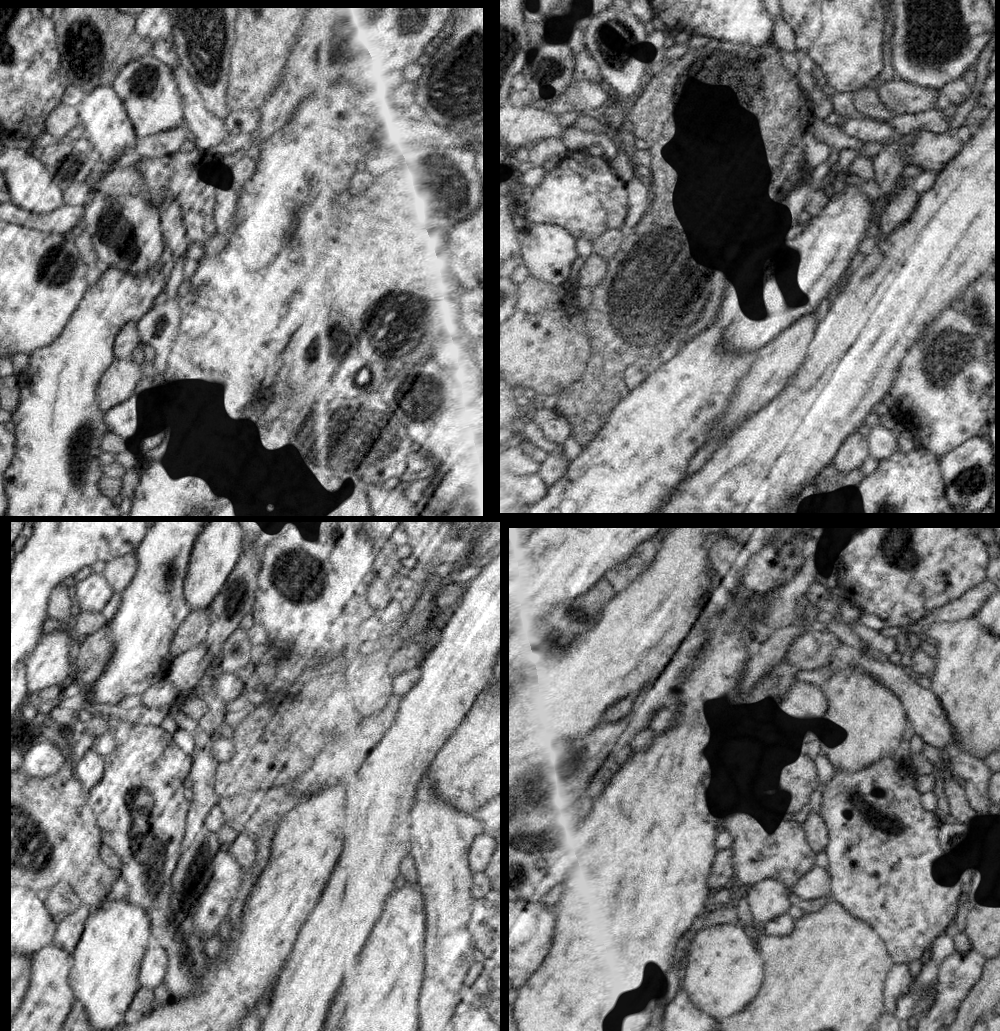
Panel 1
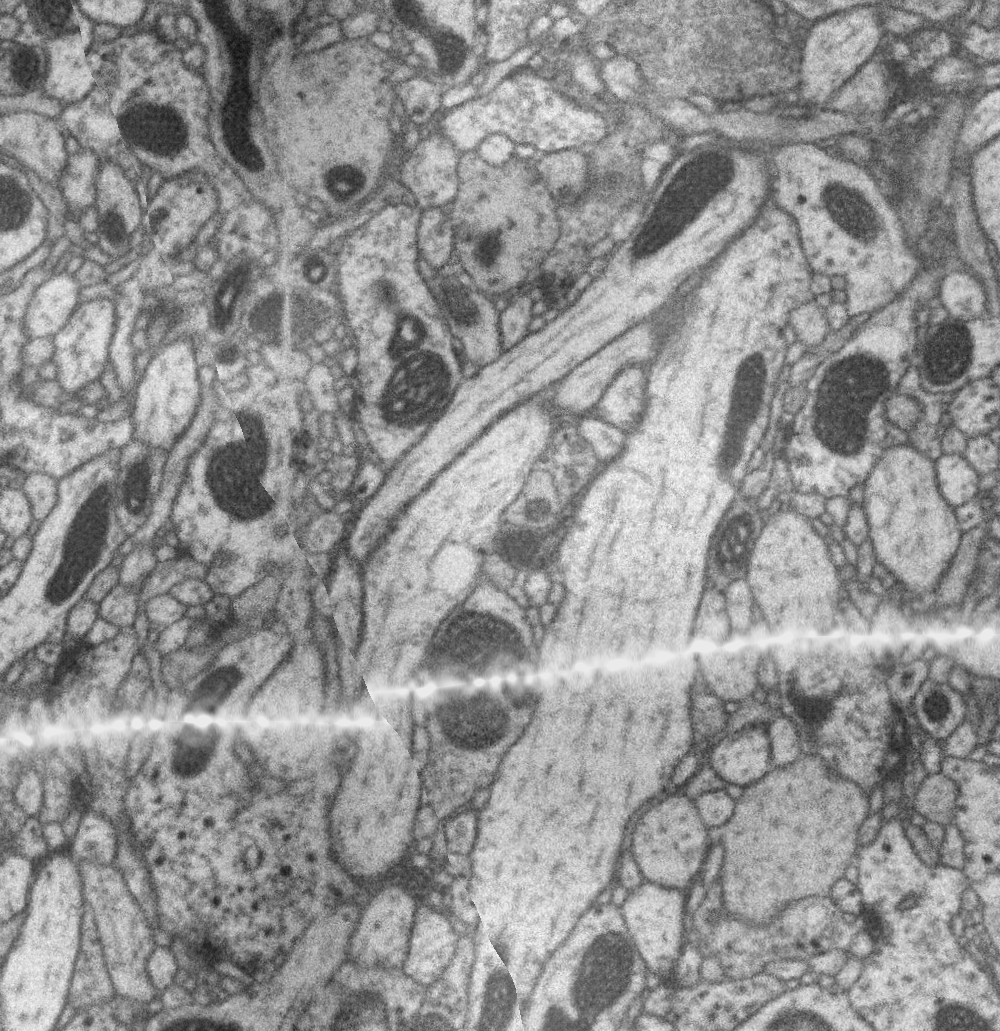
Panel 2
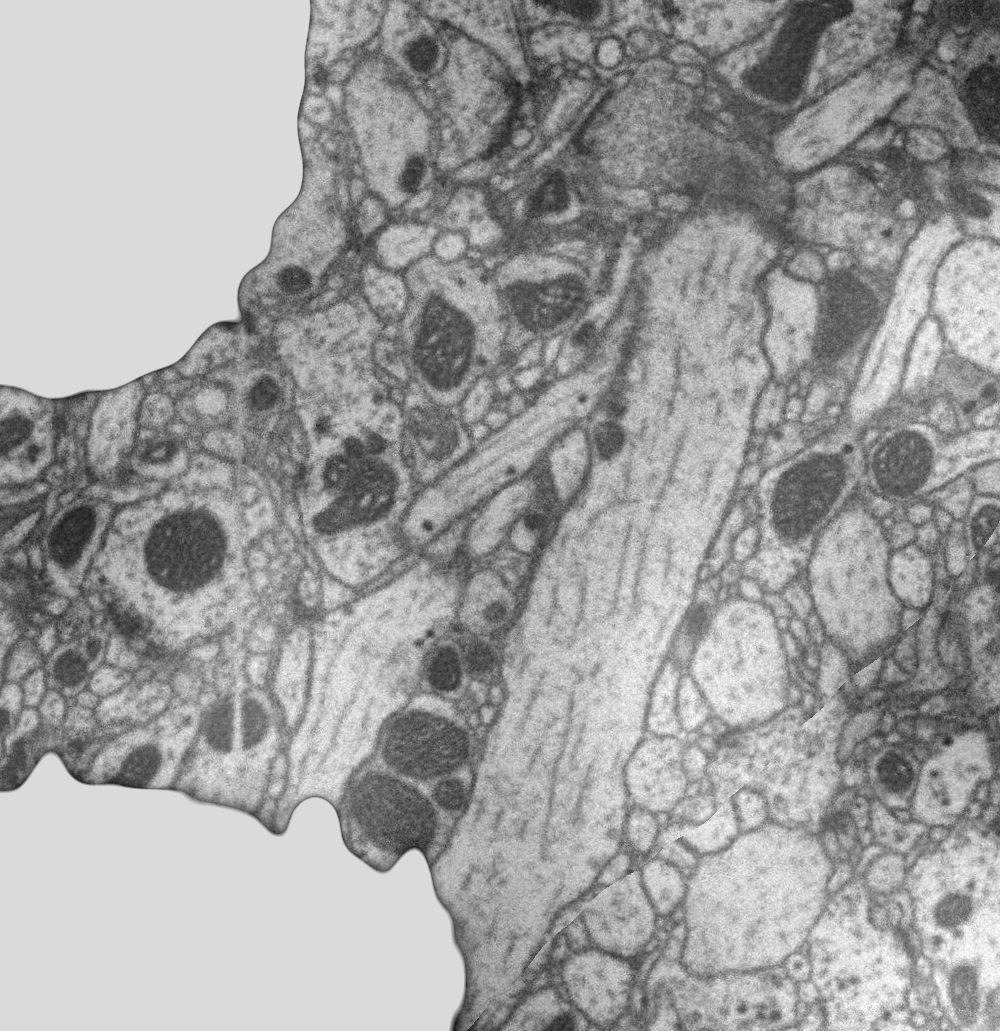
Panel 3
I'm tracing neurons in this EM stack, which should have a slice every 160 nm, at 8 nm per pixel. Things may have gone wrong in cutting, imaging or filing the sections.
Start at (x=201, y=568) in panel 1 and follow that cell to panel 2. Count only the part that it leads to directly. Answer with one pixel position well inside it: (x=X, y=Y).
(x=168, y=393)

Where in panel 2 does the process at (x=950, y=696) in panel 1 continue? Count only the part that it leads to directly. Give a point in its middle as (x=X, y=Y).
(x=916, y=534)

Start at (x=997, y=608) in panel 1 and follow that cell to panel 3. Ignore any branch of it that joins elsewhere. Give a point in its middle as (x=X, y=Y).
(x=912, y=569)

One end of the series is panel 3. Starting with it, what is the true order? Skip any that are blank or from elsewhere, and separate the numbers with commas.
3, 2, 1

